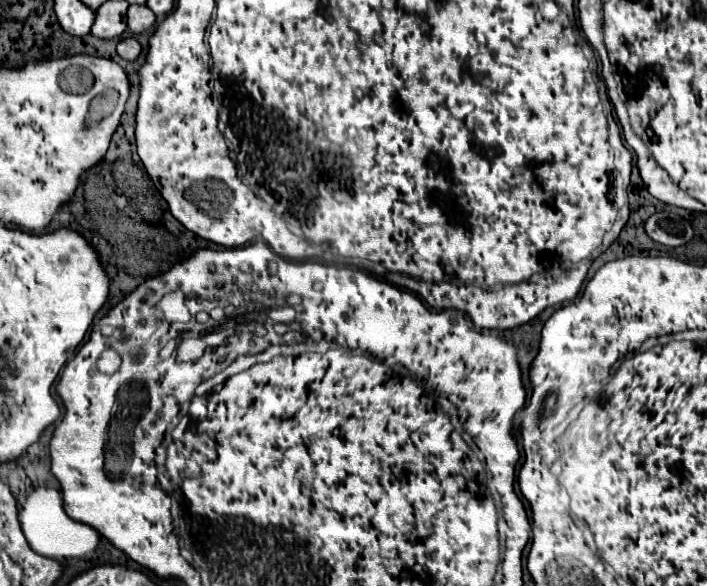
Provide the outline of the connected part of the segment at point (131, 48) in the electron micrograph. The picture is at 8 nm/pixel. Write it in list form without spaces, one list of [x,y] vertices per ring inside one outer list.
[[[126,37],[126,39],[120,39],[118,47],[116,47],[116,53],[126,59],[126,61],[134,61],[138,55],[140,55],[140,43],[134,39],[134,37]]]

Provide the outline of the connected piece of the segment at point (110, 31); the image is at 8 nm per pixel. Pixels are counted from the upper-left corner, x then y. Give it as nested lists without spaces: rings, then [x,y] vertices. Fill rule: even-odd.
[[[106,1],[102,7],[96,9],[96,19],[92,25],[92,35],[98,39],[114,39],[126,31],[126,15],[128,3],[126,1]]]

